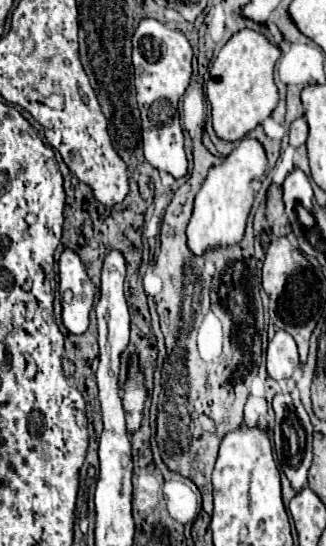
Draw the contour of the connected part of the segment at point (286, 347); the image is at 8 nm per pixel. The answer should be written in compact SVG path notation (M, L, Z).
M278 330L270 340L266 352L268 374L274 380L284 380L290 378L298 366L300 366L300 358L298 358L298 348L294 338L288 332Z

